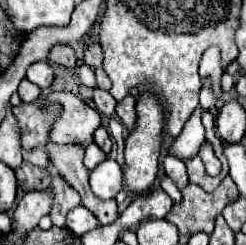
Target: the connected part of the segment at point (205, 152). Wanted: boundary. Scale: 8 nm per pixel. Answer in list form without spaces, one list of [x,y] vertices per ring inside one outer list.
[[[204,142],[204,144],[202,144],[202,148],[200,148],[200,158],[202,158],[202,162],[204,162],[204,166],[206,166],[206,172],[208,172],[210,176],[218,176],[218,174],[220,174],[222,164],[220,164],[220,160],[216,158],[210,142]]]

